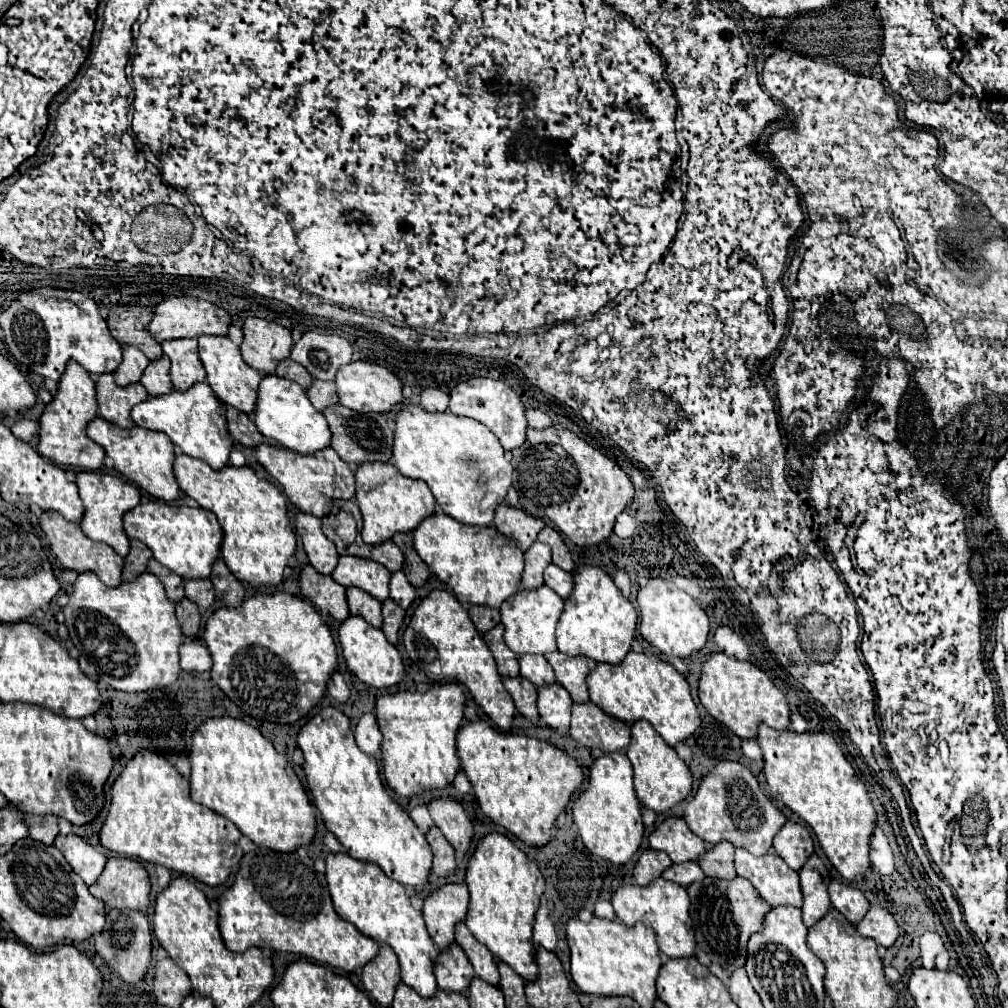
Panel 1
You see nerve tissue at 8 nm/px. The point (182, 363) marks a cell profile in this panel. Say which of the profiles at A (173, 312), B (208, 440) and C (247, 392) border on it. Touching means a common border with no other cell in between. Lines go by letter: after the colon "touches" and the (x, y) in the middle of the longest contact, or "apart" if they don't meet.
A: touches (178, 338)
B: touches (190, 387)
C: touches (201, 360)

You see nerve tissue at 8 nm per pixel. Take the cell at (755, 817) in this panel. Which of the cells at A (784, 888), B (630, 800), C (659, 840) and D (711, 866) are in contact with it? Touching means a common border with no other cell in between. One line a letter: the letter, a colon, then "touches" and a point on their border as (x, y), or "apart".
A: touches (753, 854)
B: apart
C: touches (694, 833)
D: touches (723, 841)

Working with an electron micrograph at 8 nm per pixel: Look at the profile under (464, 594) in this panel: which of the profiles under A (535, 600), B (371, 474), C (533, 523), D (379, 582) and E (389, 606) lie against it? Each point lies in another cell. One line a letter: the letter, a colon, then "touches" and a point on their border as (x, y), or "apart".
A: touches (509, 598)
B: touches (423, 520)
C: touches (508, 538)
D: apart
E: apart

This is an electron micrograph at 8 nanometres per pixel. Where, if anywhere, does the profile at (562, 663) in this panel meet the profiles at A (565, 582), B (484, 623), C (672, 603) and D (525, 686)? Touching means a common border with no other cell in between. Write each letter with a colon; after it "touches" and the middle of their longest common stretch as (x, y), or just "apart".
A: apart
B: apart
C: apart
D: apart

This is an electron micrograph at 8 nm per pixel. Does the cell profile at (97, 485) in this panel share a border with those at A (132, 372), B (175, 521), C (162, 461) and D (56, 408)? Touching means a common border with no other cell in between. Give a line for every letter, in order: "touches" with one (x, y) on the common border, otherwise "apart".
A: apart
B: touches (123, 522)
C: touches (135, 485)
D: touches (87, 470)

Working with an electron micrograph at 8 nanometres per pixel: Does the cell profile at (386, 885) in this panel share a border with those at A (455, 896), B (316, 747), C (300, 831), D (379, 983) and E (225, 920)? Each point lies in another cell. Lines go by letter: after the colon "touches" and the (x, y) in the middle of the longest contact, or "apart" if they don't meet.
A: touches (428, 932)
B: touches (375, 865)
C: apart
D: touches (396, 958)
E: touches (343, 918)

